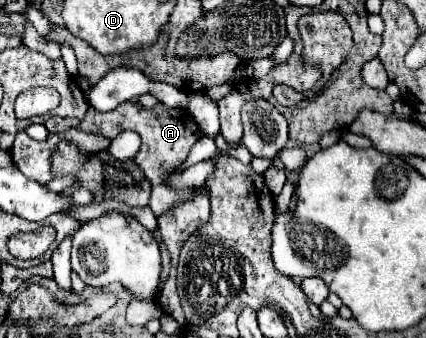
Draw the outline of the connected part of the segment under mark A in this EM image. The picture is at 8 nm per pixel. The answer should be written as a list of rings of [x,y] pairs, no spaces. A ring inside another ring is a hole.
[[[123,102],[121,106],[117,106],[111,112],[97,112],[93,108],[87,110],[83,120],[73,120],[73,118],[59,118],[59,116],[51,116],[45,122],[45,128],[49,130],[49,134],[61,134],[67,128],[81,128],[87,134],[99,134],[105,136],[109,140],[115,138],[117,132],[123,130],[133,130],[141,136],[141,148],[135,156],[135,164],[145,172],[145,178],[153,184],[153,192],[151,192],[151,200],[149,200],[149,208],[153,210],[155,216],[159,216],[161,212],[165,212],[167,208],[171,208],[175,202],[179,200],[187,200],[193,192],[193,188],[187,188],[183,192],[173,192],[167,186],[163,186],[163,180],[173,172],[173,168],[177,164],[181,164],[187,158],[189,148],[195,144],[197,138],[201,138],[203,134],[199,132],[193,116],[189,116],[187,110],[181,108],[167,108],[165,104],[157,104],[155,108],[147,110],[135,102]]]

